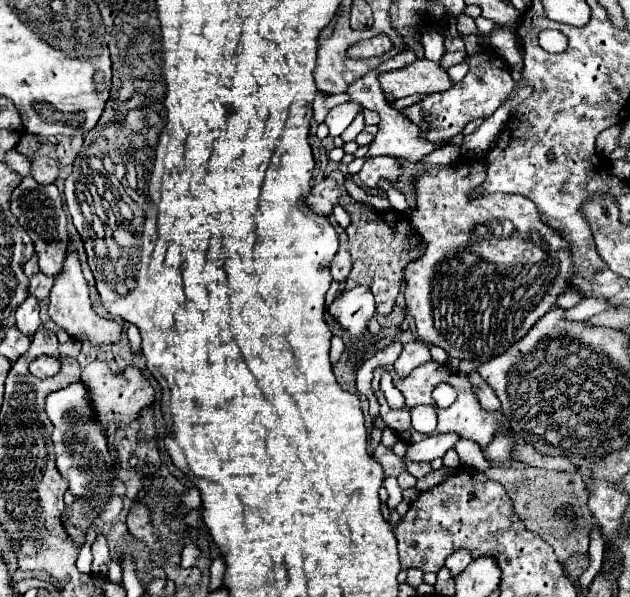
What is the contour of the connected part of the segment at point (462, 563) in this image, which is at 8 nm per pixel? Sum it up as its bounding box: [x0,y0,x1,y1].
[446,551,472,577]

